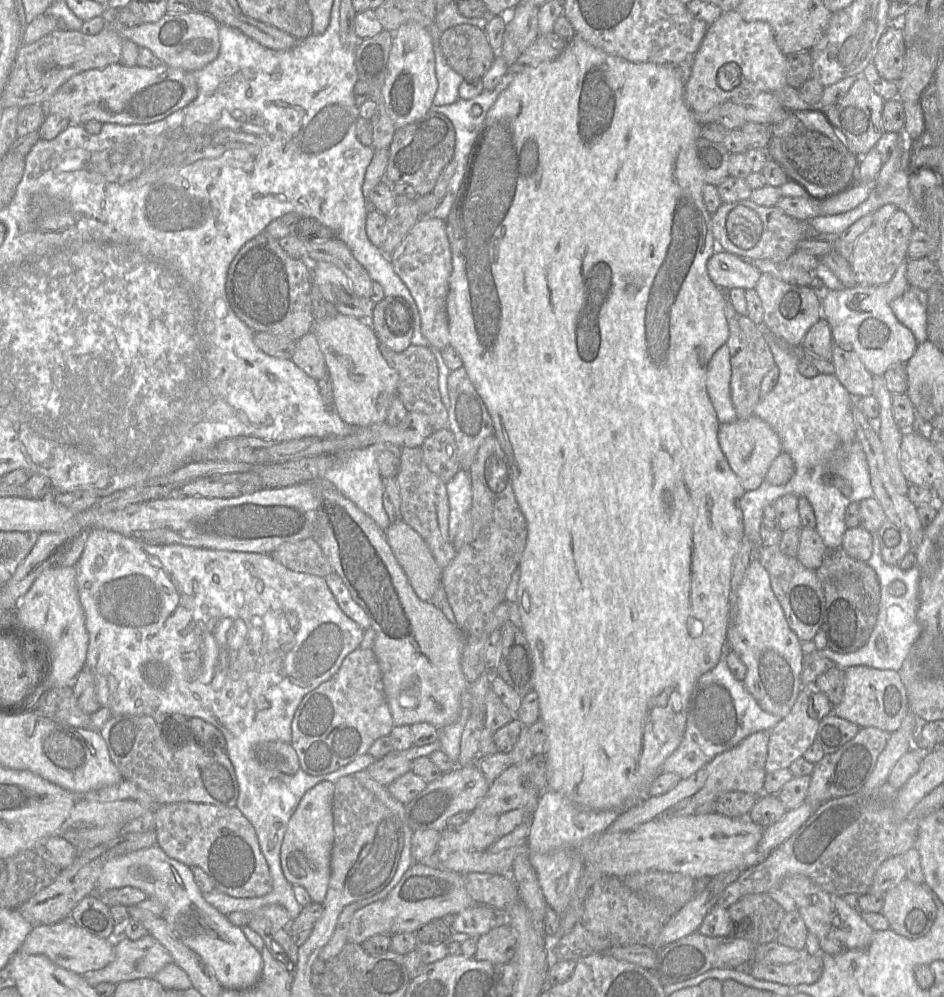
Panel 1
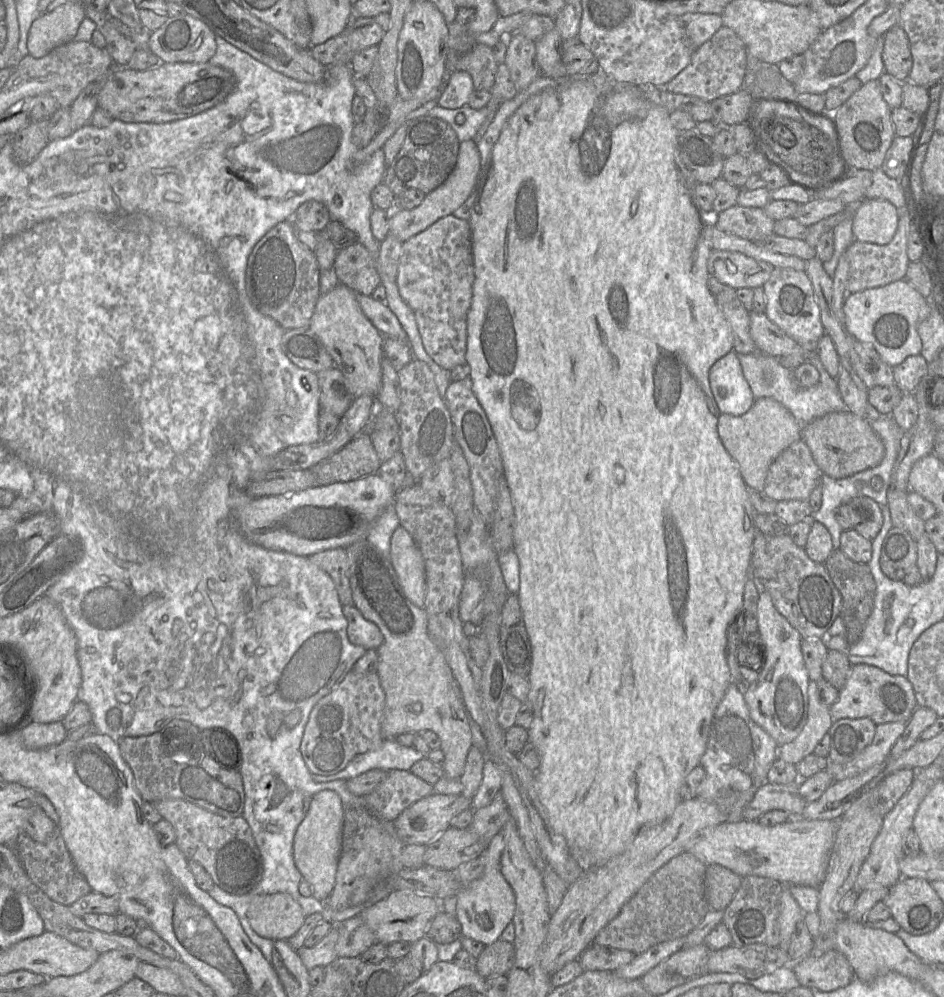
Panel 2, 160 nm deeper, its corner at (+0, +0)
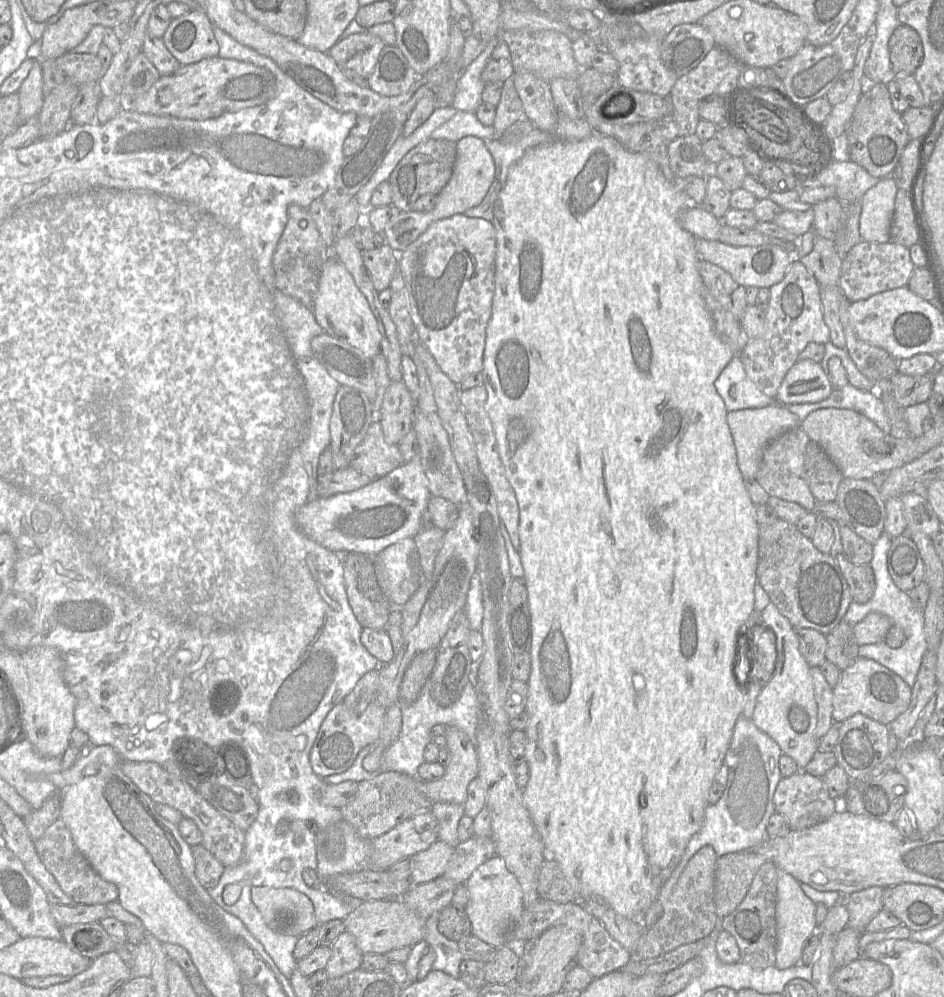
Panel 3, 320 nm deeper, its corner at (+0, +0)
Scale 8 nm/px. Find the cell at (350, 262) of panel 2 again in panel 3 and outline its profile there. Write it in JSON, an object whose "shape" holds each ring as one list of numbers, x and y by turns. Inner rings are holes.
{"shape":[[388,244,362,251,362,258,374,288,381,292,389,288,399,265,399,254]]}

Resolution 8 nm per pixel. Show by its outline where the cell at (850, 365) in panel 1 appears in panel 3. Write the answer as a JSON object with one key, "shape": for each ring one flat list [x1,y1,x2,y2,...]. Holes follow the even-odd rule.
{"shape":[[814,232,813,250,801,257,799,262,814,276,820,287,839,284,842,260,835,250,834,241]]}

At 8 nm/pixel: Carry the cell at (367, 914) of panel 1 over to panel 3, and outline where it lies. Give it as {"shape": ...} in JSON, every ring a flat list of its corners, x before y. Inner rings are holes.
{"shape":[[343,931,331,946,332,954,325,971,329,979,341,977,361,966,364,955,358,948,354,936]]}

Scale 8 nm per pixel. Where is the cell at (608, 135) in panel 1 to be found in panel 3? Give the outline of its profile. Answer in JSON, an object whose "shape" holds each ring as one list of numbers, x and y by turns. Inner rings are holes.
{"shape":[[593,132,579,141,553,141,533,147,521,159,510,166,505,183,494,202,492,224,496,231,495,290,491,317,486,328,483,354,483,385,487,390,485,410,492,422,498,452,505,468,506,477,514,490,519,508,519,556,524,570,523,582,528,595,531,618,531,672,528,680,526,710,529,722,526,727,526,761,530,769,528,784,523,788,523,803,545,845,547,856,553,858,579,899,598,898,617,914,638,920,654,903,662,886,679,864,691,837,702,826,708,803,709,789,718,770,724,765,737,719,742,715,746,701,746,690,741,683,743,664,739,659,744,646,744,634,753,614,754,585,757,582,759,525,755,518,754,503,744,484,737,465,733,438,727,424,727,413,723,399,714,382,722,370,736,355,716,335,711,315,702,297,702,278,699,273,700,258,695,250,695,237,680,225,680,213,689,206,690,200,678,183,667,181,654,162,641,152,623,147,606,135]]}

